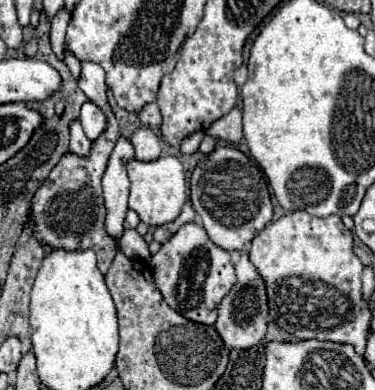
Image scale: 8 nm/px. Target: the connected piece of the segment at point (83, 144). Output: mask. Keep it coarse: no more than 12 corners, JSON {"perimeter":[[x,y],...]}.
{"perimeter":[[80,122],[70,126],[70,152],[88,156],[92,140],[84,134]]}

